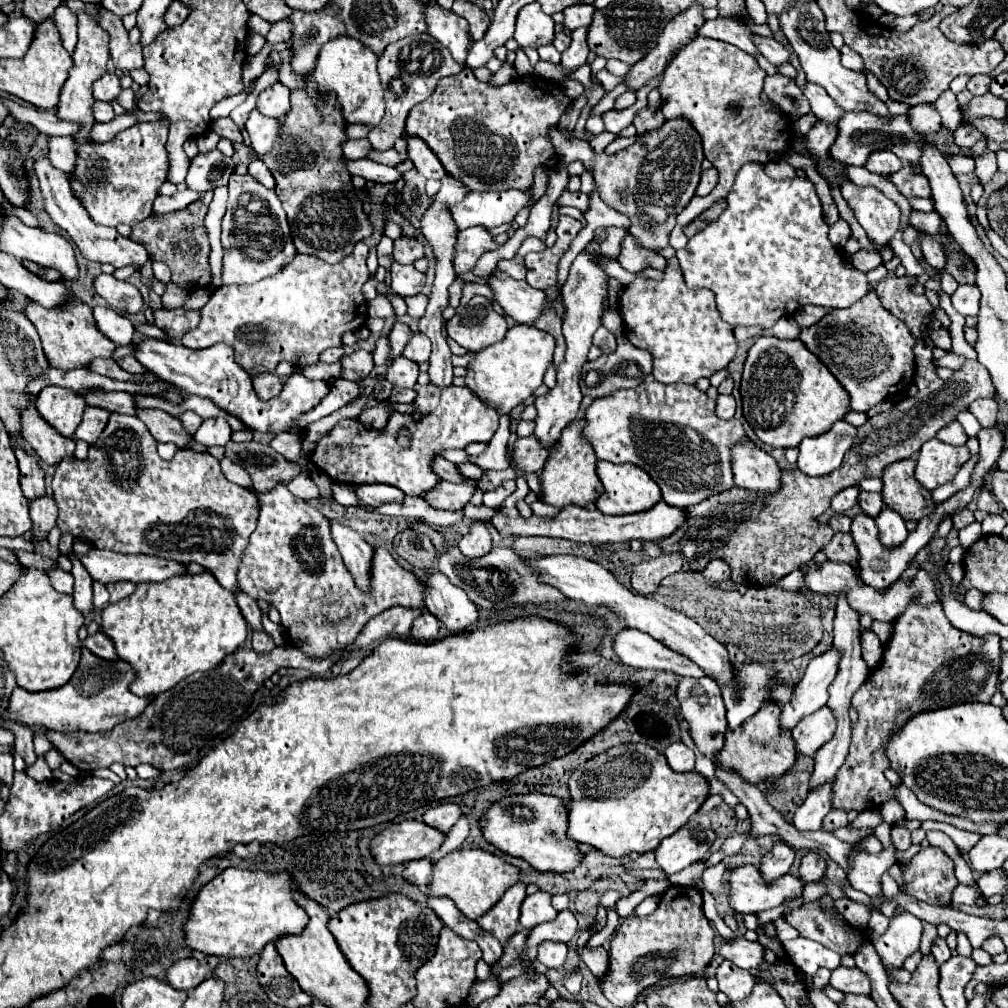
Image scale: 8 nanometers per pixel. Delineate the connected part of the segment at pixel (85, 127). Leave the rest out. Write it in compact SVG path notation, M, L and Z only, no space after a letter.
M78 13L78 45L72 53L74 59L74 67L72 73L68 77L68 81L64 83L64 89L60 93L60 103L58 103L58 111L56 117L60 121L70 121L76 123L80 129L72 135L74 145L82 147L92 143L90 141L90 131L94 127L94 117L92 117L92 103L94 103L94 95L92 95L92 85L94 81L100 79L100 75L106 73L106 61L108 61L108 33L104 33L96 21L92 21L92 17L88 17L86 13Z

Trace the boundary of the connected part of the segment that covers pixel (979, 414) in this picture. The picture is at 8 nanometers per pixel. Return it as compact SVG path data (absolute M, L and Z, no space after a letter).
M980 399L974 401L968 411L980 421L982 427L994 427L998 423L998 403L994 399Z

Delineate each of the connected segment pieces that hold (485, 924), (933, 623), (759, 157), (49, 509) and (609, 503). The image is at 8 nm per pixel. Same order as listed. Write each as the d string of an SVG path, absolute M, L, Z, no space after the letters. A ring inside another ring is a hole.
M524 883L512 885L488 913L476 919L476 923L496 941L500 941L500 945L506 945L518 931L520 907L524 897L526 897L526 885Z
M930 605L930 619L896 619L892 637L884 645L880 665L870 671L864 685L852 697L852 707L858 711L858 723L852 727L850 753L840 767L840 773L836 773L834 809L880 809L886 801L896 799L906 809L908 819L944 821L980 835L996 833L998 825L972 825L972 821L964 821L962 817L948 817L946 813L928 809L928 805L920 803L908 787L894 787L884 777L884 771L890 767L886 747L894 731L900 731L910 717L960 703L988 703L1000 681L1000 657L1000 637L994 633L978 637L956 629L944 617L940 605ZM920 623L922 633L908 631L912 625Z
M696 37L692 45L686 45L664 69L658 85L664 119L686 119L702 137L706 159L720 173L720 181L714 191L706 197L694 197L676 217L680 227L686 227L716 201L724 199L744 163L770 163L774 159L782 159L786 153L792 135L790 119L786 115L782 117L782 111L766 109L760 97L764 77L766 71L752 55L710 37Z
M40 497L30 503L30 519L32 519L32 541L42 543L50 529L56 525L58 509L52 497Z
M598 461L598 477L604 485L604 493L598 497L596 507L604 515L630 515L630 513L640 513L646 509L652 509L660 499L660 487L652 481L652 477L634 465L614 465L610 461Z

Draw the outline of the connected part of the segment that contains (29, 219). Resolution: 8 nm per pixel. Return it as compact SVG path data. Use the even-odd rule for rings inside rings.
M7 200L3 204L5 210L18 217L24 224L30 227L40 227L38 220L34 215L32 215L28 210L24 208L16 208L12 206Z

